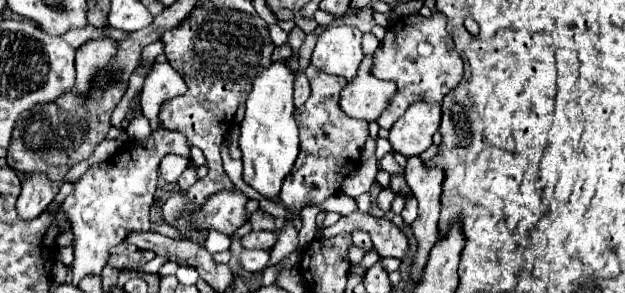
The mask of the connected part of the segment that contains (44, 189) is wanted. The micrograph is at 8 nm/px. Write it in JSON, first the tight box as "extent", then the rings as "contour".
{"extent":[16,174,60,220],"contour":[[[28,174],[26,180],[22,182],[22,194],[18,196],[16,202],[18,216],[24,220],[34,220],[48,208],[48,204],[54,200],[58,190],[60,184],[50,182],[46,176]]]}

